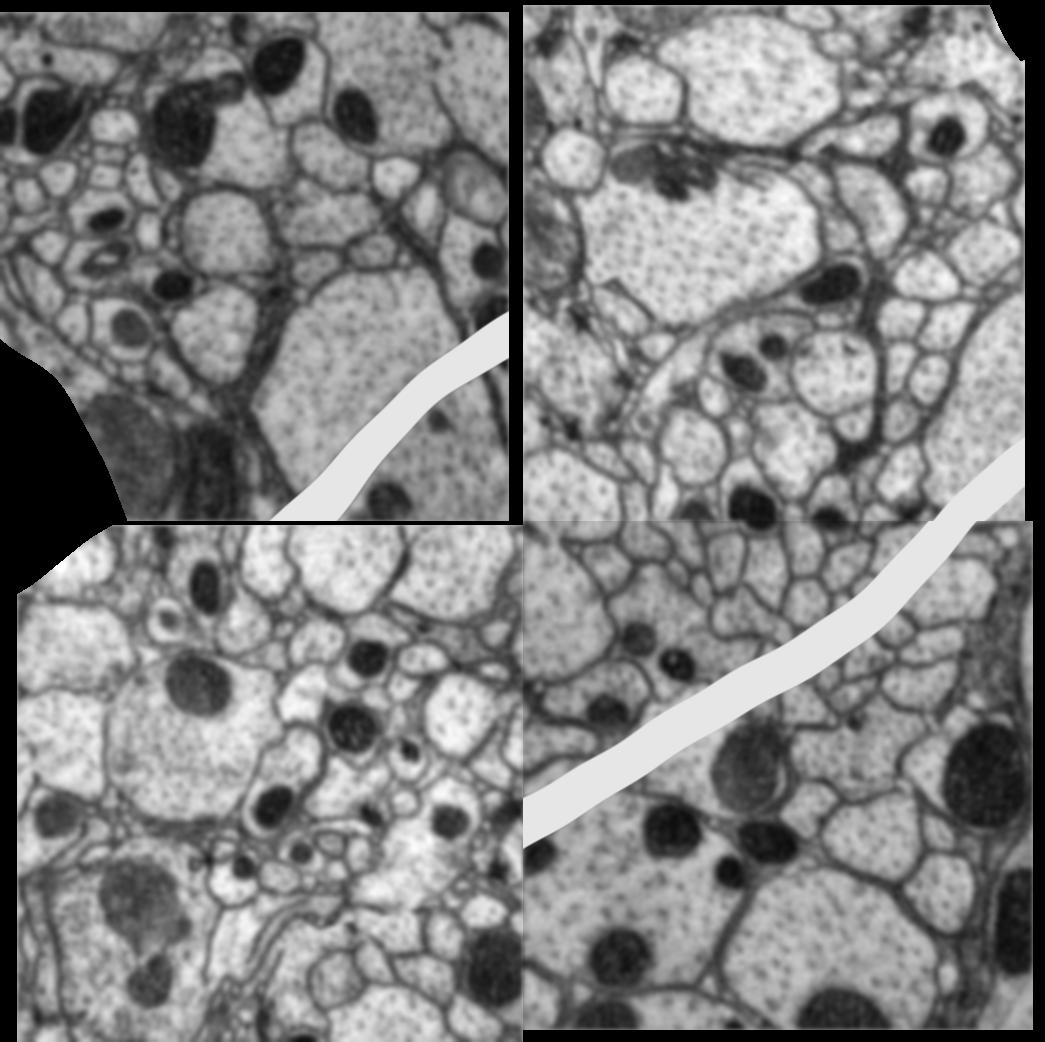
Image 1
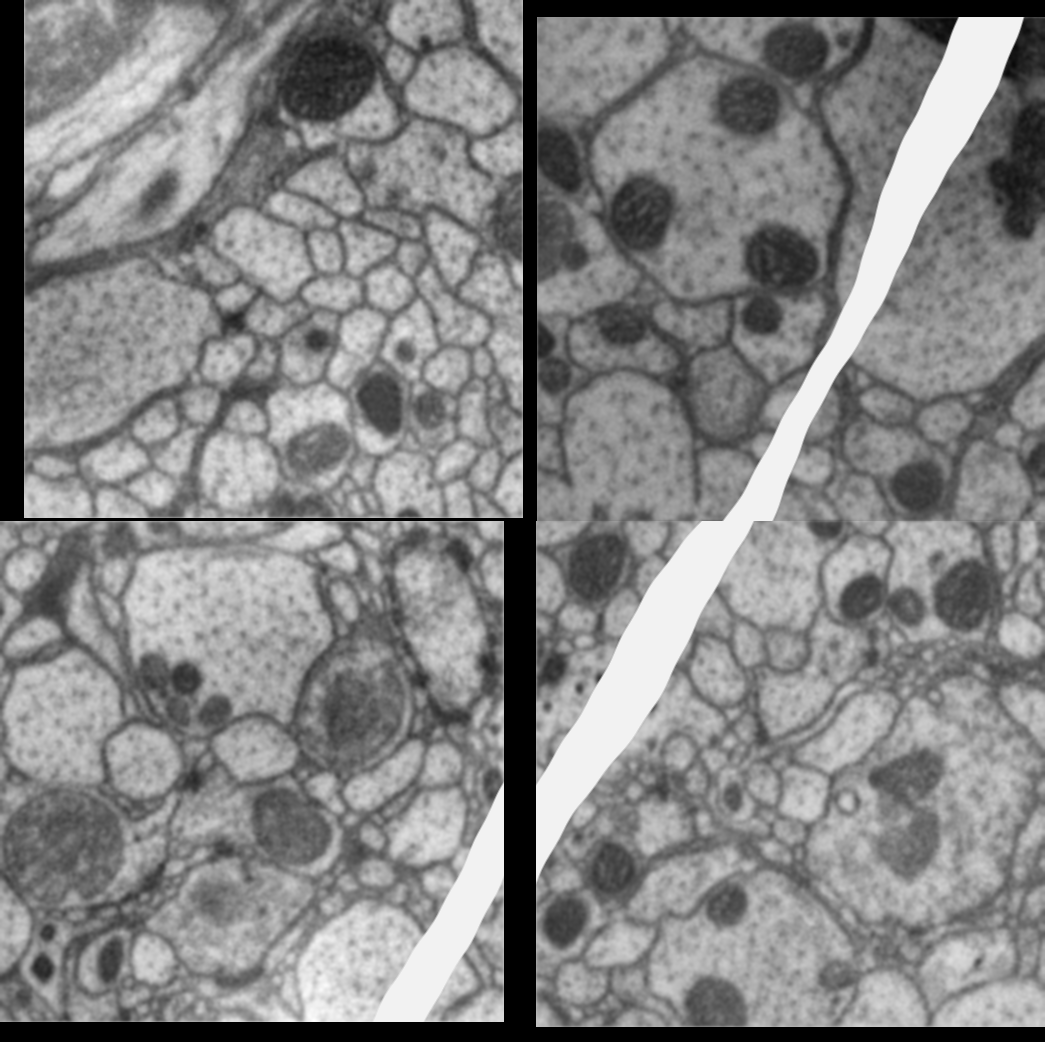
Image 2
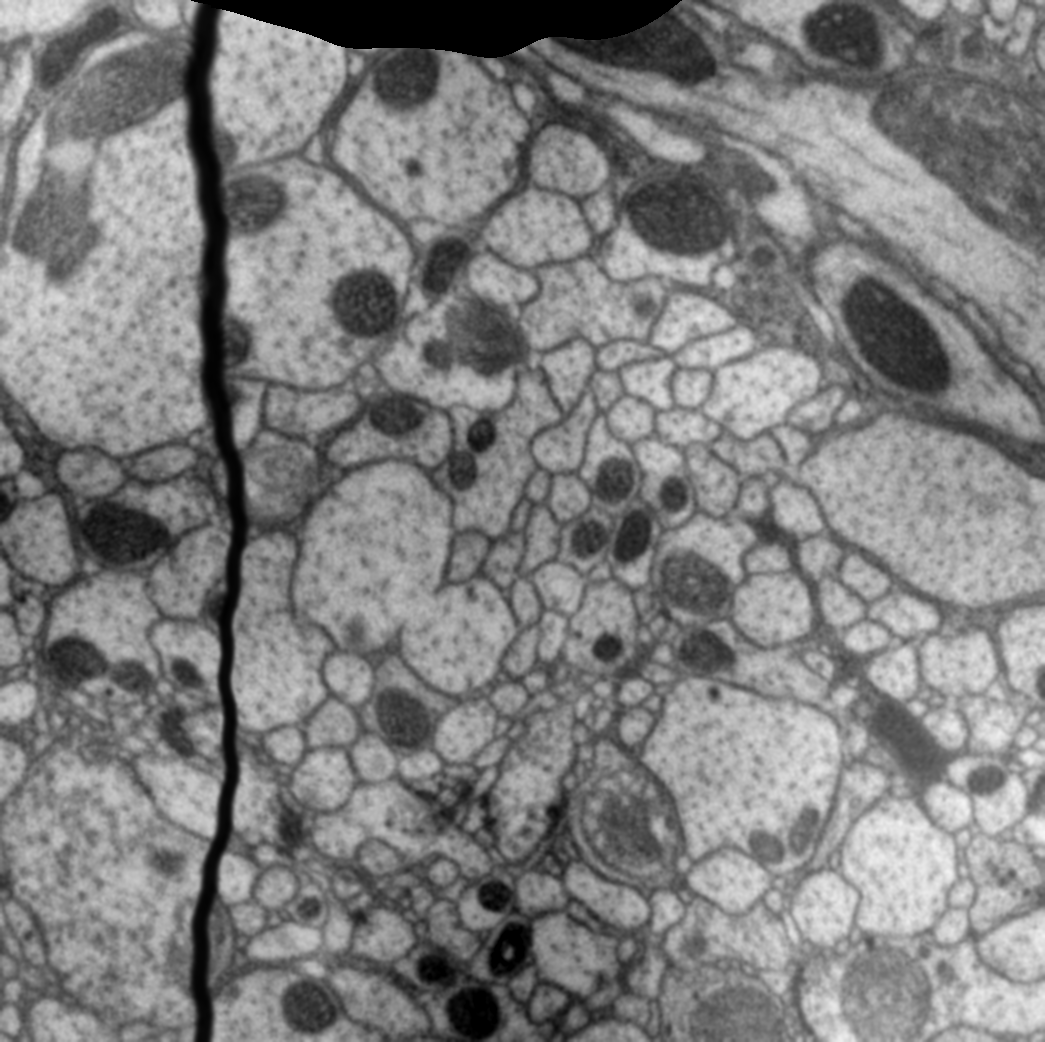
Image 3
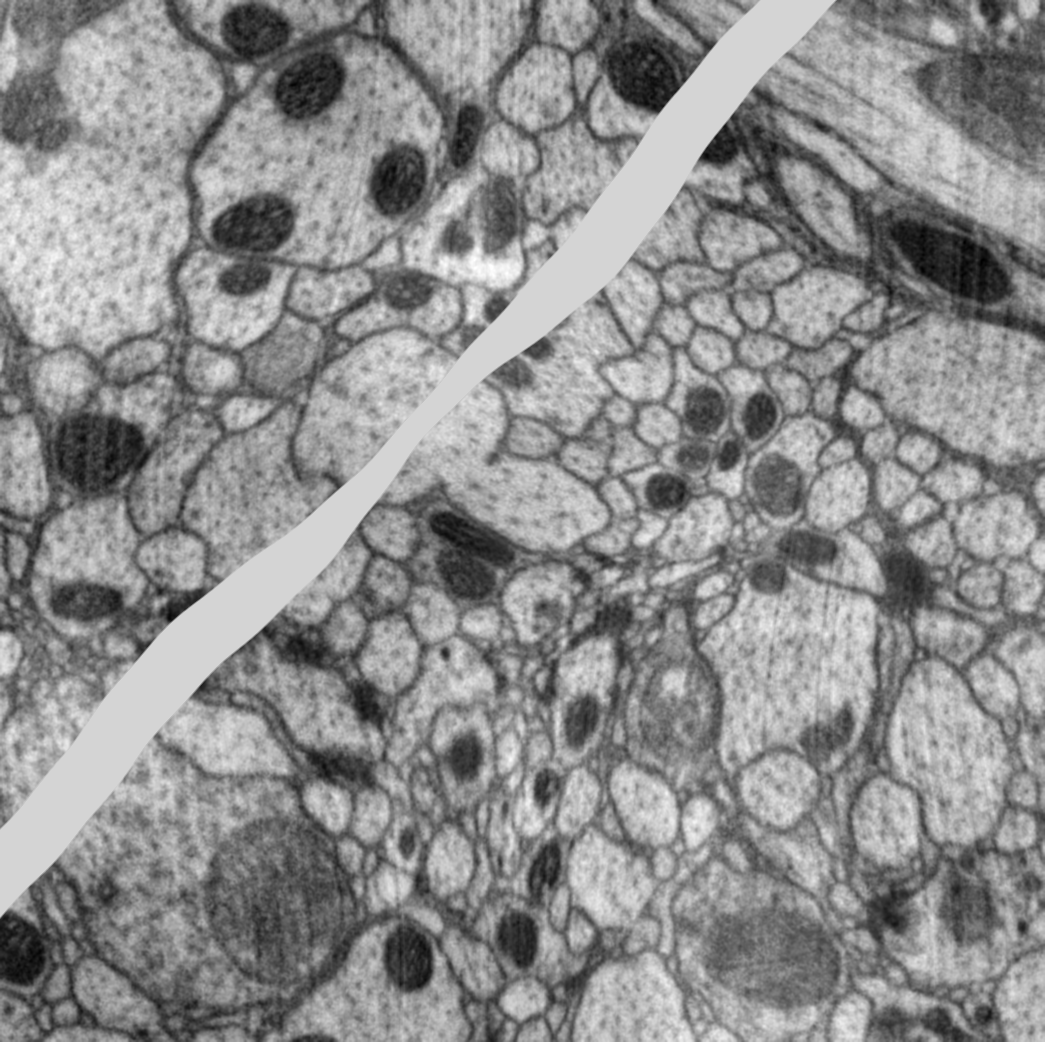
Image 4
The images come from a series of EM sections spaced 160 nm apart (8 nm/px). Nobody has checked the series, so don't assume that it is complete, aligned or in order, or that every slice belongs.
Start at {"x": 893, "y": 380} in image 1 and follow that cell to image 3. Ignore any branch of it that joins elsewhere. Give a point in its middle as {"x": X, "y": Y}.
{"x": 841, "y": 608}

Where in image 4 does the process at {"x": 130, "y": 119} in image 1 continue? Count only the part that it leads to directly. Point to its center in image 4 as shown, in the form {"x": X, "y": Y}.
{"x": 4, "y": 649}

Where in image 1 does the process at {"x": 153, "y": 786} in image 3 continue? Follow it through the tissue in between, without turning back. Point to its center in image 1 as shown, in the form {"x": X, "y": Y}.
{"x": 231, "y": 945}

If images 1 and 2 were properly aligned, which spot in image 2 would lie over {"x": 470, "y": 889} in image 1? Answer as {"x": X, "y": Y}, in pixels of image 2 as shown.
{"x": 551, "y": 642}

